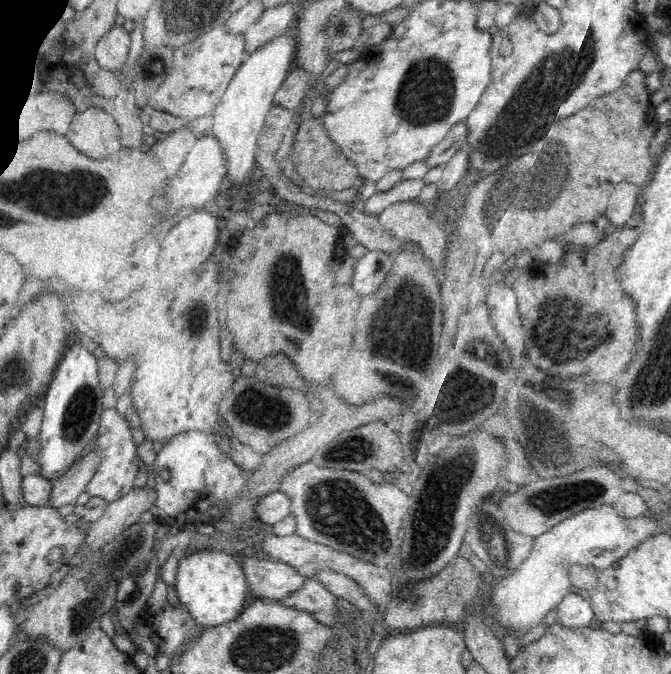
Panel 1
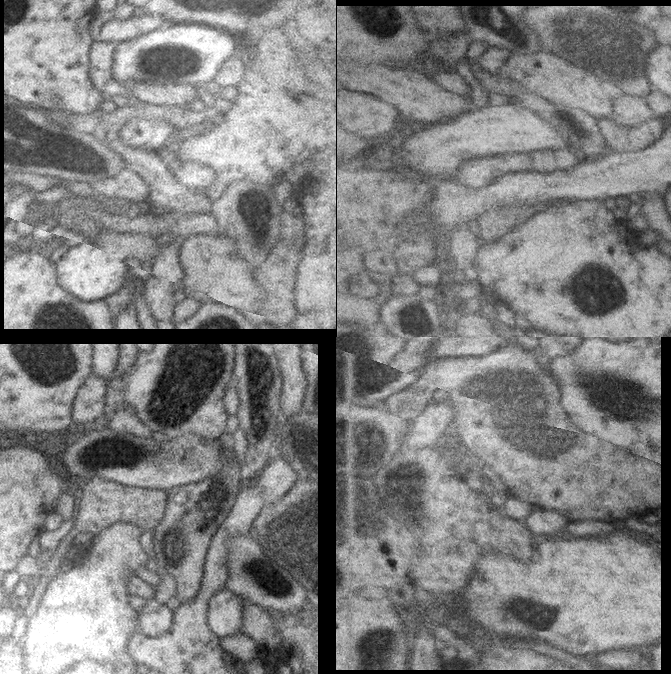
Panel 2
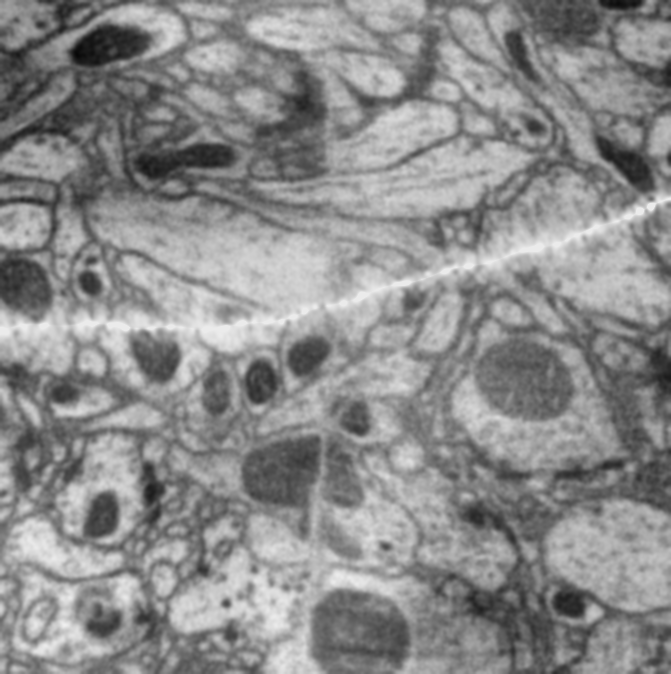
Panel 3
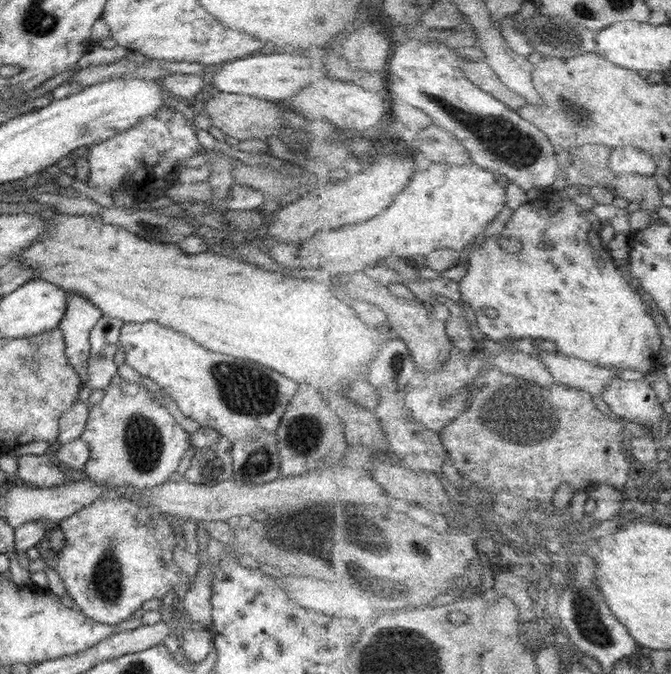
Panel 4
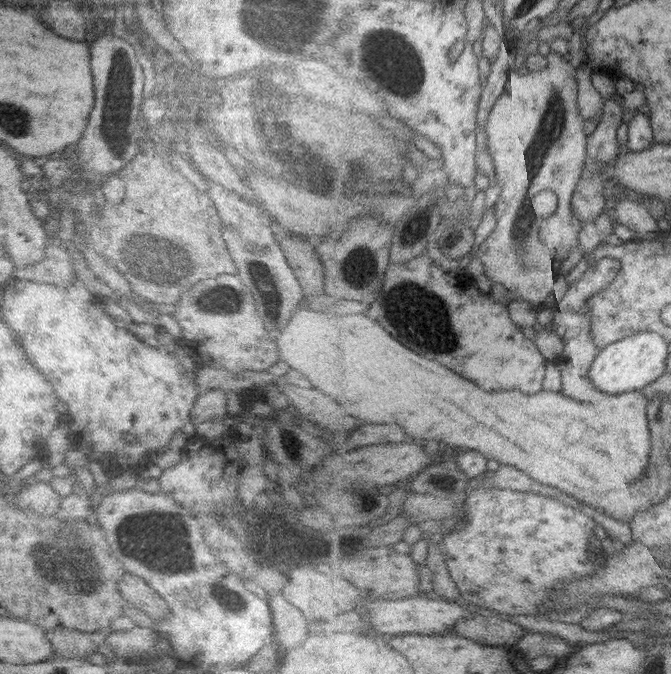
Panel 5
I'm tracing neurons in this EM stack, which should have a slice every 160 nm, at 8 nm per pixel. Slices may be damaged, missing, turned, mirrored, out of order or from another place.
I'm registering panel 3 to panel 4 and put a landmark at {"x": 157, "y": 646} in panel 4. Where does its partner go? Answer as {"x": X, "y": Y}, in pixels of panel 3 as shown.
{"x": 135, "y": 572}

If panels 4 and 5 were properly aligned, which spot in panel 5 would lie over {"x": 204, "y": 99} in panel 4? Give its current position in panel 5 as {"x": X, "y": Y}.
{"x": 438, "y": 594}

